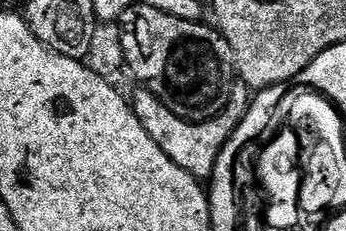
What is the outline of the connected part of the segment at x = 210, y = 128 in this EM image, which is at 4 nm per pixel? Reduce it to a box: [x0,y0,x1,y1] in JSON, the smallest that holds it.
[132,81,252,181]

